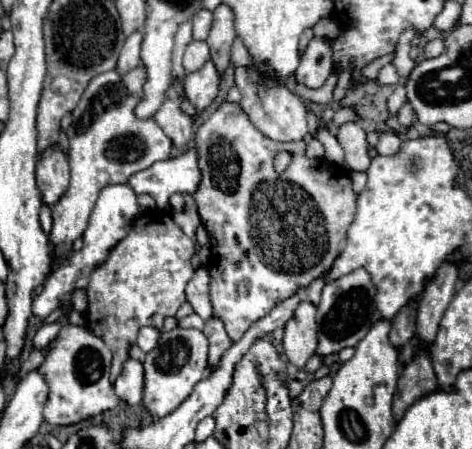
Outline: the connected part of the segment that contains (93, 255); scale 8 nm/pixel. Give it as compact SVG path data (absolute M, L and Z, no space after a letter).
M110 184L106 186L100 196L98 202L90 214L90 222L88 228L84 232L84 246L78 252L72 252L70 258L66 262L62 262L46 280L44 290L40 296L34 298L32 304L32 312L34 316L48 316L50 312L54 312L56 308L60 308L64 302L68 302L72 298L74 290L84 290L88 286L90 274L106 260L106 254L110 254L110 250L128 234L128 230L132 228L134 220L138 218L140 210L138 210L138 202L136 202L136 194L130 186L126 184Z

